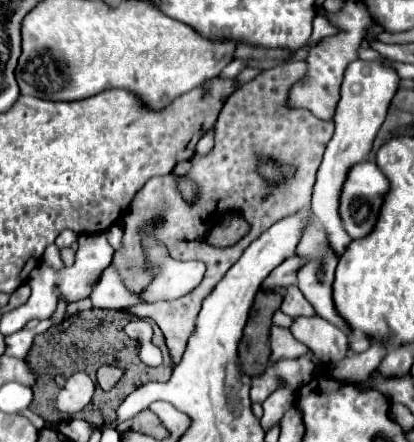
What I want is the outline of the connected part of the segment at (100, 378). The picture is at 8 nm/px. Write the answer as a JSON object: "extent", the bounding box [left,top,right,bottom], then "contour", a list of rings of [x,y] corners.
{"extent":[97,365,121,385],"contour":[[[103,365],[97,371],[97,383],[99,385],[115,385],[121,379],[121,369],[113,367],[113,365]]]}

